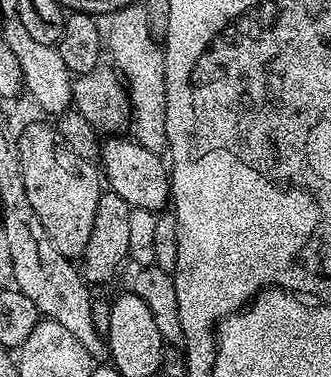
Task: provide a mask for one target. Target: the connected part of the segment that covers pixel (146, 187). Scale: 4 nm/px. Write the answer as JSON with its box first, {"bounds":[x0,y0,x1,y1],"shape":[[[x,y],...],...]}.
{"bounds":[99,136,171,211],"shape":[[[125,136],[106,137],[101,144],[99,162],[108,189],[114,194],[121,194],[131,208],[164,211],[171,202],[171,170],[166,159],[160,153],[148,150],[132,137],[121,137]]]}

